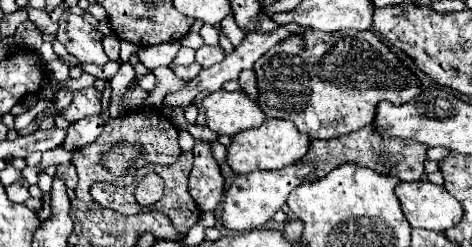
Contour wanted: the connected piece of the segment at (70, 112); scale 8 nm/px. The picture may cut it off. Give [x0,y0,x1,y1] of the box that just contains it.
[62,86,102,123]

